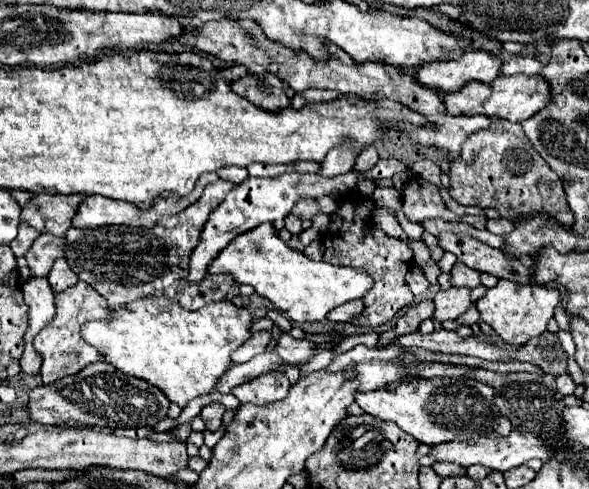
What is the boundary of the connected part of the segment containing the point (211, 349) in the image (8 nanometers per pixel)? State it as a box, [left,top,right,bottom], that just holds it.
[82,298,254,408]

